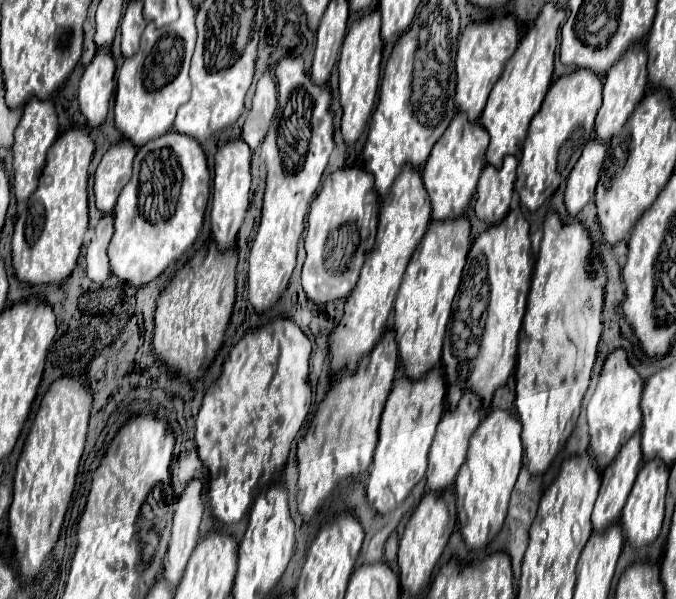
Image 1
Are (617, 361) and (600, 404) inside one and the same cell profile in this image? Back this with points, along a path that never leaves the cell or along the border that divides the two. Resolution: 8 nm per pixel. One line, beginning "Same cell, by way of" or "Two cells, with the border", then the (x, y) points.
Same cell, by way of (620, 379), (599, 397)

